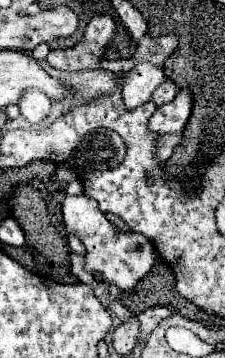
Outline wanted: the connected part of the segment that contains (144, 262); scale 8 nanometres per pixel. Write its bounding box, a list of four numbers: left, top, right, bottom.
[62,195,156,291]

